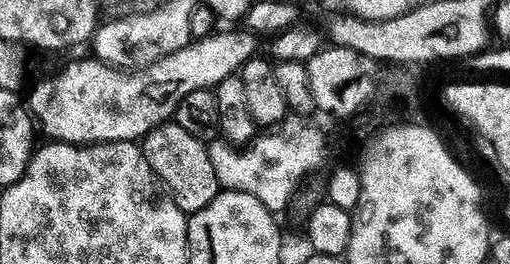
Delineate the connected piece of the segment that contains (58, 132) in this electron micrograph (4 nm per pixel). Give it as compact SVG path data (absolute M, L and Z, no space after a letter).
M254 34L243 36L223 36L210 40L192 42L185 50L177 50L177 54L168 56L166 60L156 60L146 70L135 70L124 74L103 63L98 58L79 60L61 69L52 80L39 84L31 96L30 111L38 125L51 136L52 141L61 144L134 144L147 139L153 130L162 124L170 124L176 119L175 108L182 109L188 98L195 92L206 92L219 87L229 73L235 74L242 69L248 60L256 55L261 44L260 37Z

